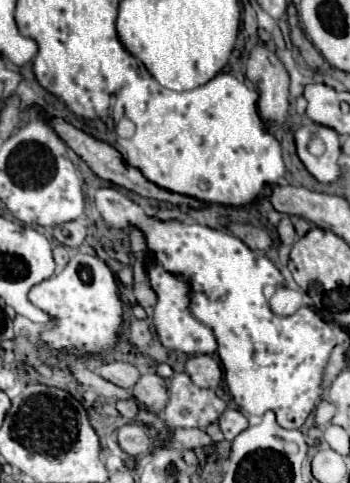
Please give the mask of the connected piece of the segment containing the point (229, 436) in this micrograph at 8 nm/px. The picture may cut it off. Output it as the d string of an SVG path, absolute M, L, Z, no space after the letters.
M227 409L219 417L219 429L227 441L233 441L247 427L249 427L249 423L239 409Z

